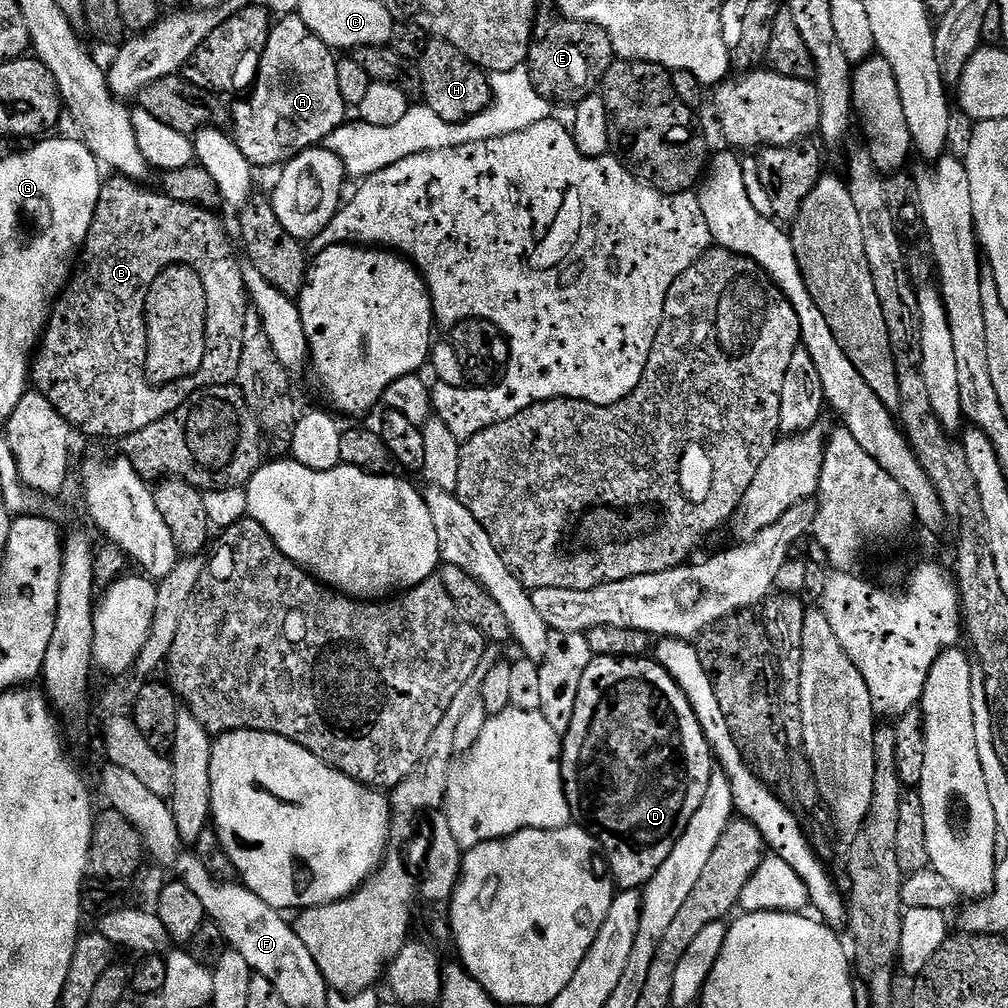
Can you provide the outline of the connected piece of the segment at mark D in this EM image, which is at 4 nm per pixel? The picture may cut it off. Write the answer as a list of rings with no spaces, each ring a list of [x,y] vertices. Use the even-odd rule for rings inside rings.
[[[594,656],[590,666],[582,677],[582,684],[578,689],[578,698],[574,707],[573,721],[570,722],[568,732],[562,736],[562,751],[560,754],[560,769],[564,779],[564,793],[570,802],[573,813],[580,816],[585,825],[596,824],[595,831],[609,832],[608,844],[612,847],[612,853],[606,859],[607,867],[610,869],[610,876],[621,889],[640,890],[647,884],[654,874],[670,858],[670,850],[682,838],[686,826],[690,826],[690,818],[698,814],[698,808],[702,806],[702,800],[706,798],[706,790],[710,786],[710,778],[714,771],[714,753],[704,736],[702,726],[696,717],[696,711],[692,709],[688,695],[676,684],[675,678],[671,676],[660,664],[652,658],[641,658],[639,656]]]

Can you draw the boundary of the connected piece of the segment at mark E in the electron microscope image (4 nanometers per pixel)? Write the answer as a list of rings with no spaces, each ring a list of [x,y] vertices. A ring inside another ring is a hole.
[[[552,6],[537,11],[526,64],[536,89],[549,102],[565,100],[569,106],[575,106],[593,95],[603,85],[604,75],[610,70],[613,59],[612,40],[606,29],[585,20],[572,20]]]

